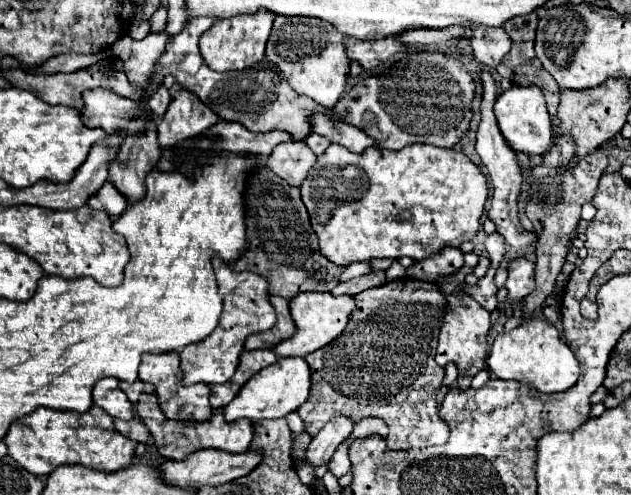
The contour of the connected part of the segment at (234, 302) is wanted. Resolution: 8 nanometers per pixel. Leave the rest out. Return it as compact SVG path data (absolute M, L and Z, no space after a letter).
M213 257L213 269L217 275L217 283L219 289L223 293L223 313L219 319L219 325L215 327L215 331L199 341L197 345L187 345L181 351L181 367L183 367L183 383L185 385L193 385L193 383L227 383L237 365L239 365L239 355L243 351L245 339L251 333L261 333L267 331L275 325L275 309L269 303L269 283L267 279L263 279L261 275L255 275L251 271L233 271L223 259Z

